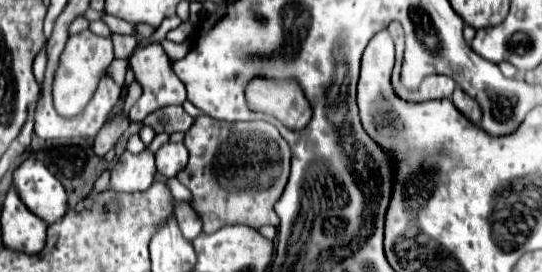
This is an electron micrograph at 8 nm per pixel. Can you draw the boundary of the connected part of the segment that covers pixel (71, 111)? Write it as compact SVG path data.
M81 31L77 35L71 35L67 39L67 45L59 57L59 67L55 73L55 81L53 81L53 105L55 111L61 117L73 117L79 115L85 105L92 98L100 77L105 75L107 67L111 65L111 61L115 59L113 55L113 43L107 37L99 37L91 31Z

